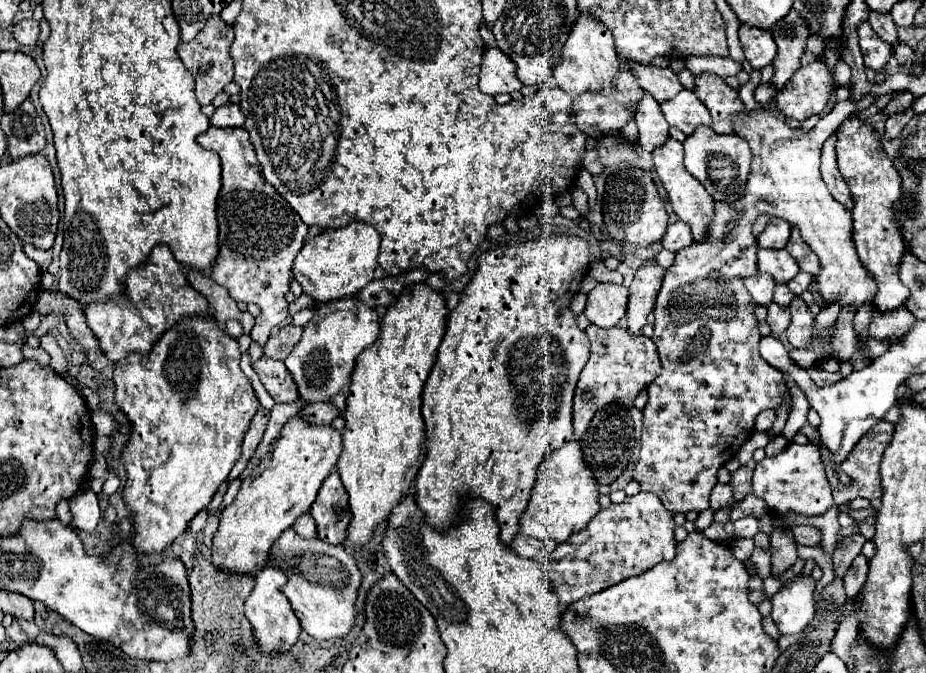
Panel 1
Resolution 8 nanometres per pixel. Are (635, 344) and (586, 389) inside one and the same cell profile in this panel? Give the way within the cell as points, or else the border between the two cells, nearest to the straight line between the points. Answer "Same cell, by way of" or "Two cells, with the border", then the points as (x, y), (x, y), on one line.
Same cell, by way of (616, 353), (590, 383)

